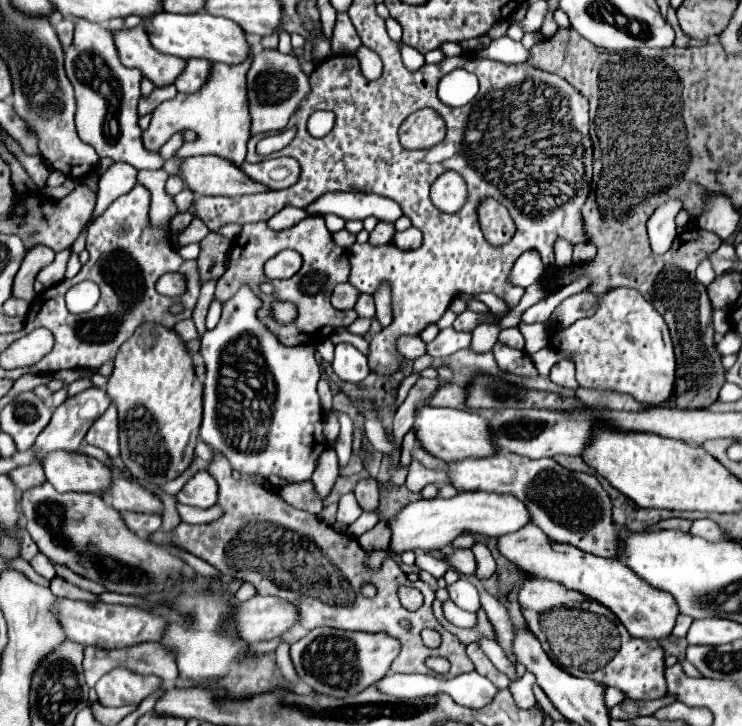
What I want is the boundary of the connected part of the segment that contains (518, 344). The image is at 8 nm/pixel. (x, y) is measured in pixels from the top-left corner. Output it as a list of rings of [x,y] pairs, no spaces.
[[[505,328],[505,330],[501,330],[497,340],[501,344],[511,346],[511,348],[517,348],[517,350],[523,350],[525,348],[525,340],[523,340],[523,336],[521,336],[521,332],[517,328]]]

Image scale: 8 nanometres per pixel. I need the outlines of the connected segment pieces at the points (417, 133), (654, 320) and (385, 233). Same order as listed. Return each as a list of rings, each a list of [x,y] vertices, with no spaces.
[[[417,110],[411,114],[405,124],[401,124],[401,144],[409,150],[431,148],[445,138],[445,124],[435,116],[433,110]]]
[[[618,287],[603,294],[595,316],[579,319],[569,328],[555,328],[549,336],[549,344],[561,350],[571,362],[575,362],[575,378],[585,388],[611,388],[617,392],[631,394],[643,404],[659,404],[671,396],[675,376],[671,336],[663,316],[635,288]]]
[[[379,222],[377,228],[371,232],[369,236],[369,242],[373,246],[379,246],[379,244],[387,244],[391,240],[391,236],[395,234],[395,226],[389,224],[389,222]]]

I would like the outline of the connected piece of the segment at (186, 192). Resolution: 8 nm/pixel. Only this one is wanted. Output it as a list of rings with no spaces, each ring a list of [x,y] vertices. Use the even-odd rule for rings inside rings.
[[[183,188],[183,190],[175,196],[175,204],[177,204],[179,212],[185,212],[187,206],[193,202],[193,198],[195,198],[195,194],[193,194],[189,188]]]

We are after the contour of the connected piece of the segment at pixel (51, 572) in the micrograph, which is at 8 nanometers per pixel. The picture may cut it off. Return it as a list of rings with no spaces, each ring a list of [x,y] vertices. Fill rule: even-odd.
[[[41,552],[31,560],[31,566],[33,566],[41,576],[45,576],[47,580],[51,580],[51,578],[55,576],[55,568],[53,568],[51,560],[49,560],[45,554],[41,554]]]

